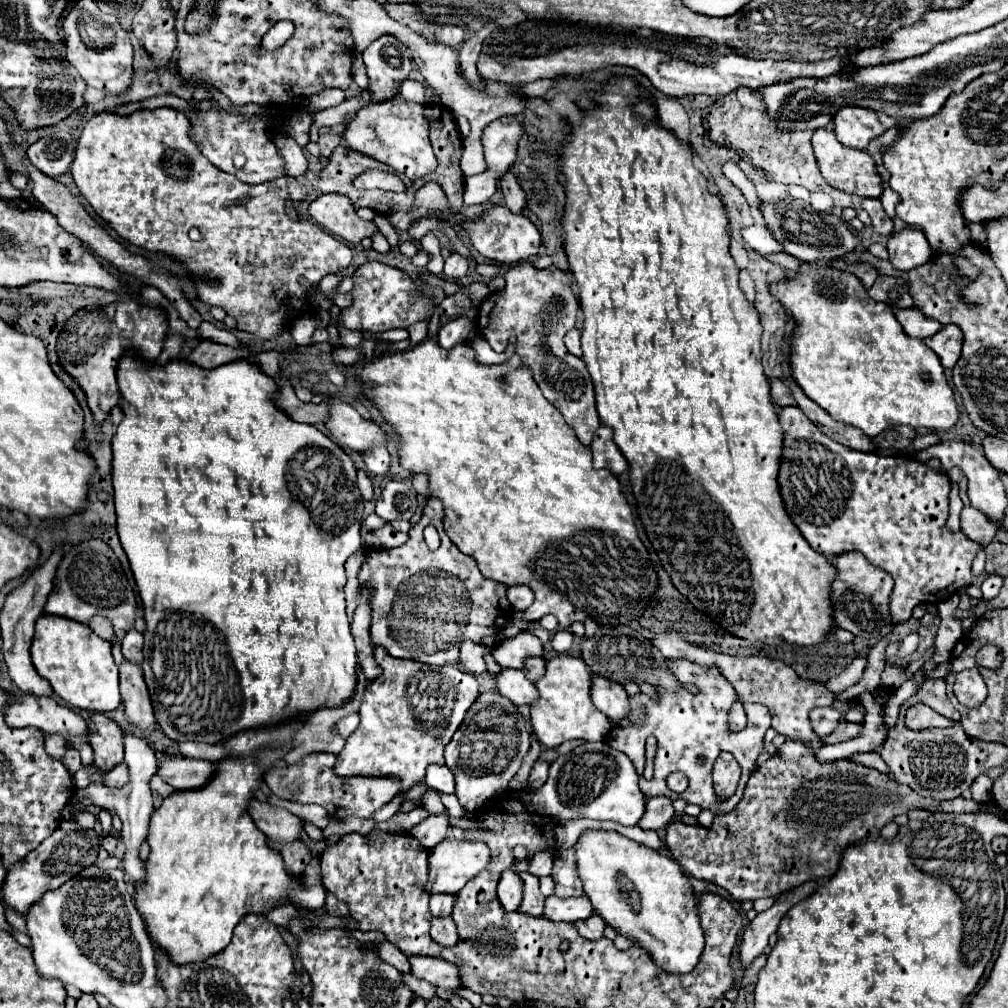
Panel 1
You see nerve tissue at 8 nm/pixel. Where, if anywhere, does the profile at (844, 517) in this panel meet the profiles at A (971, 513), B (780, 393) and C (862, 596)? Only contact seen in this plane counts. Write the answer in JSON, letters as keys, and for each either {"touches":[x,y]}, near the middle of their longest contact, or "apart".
{"A":{"touches":[971,539]},"B":{"touches":[786,405]},"C":{"touches":[877,567]}}

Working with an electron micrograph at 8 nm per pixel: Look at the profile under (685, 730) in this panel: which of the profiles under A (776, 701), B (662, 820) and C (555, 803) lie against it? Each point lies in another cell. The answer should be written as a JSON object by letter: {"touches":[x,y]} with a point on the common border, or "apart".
{"A":{"touches":[710,666]},"B":{"touches":[661,795]},"C":{"touches":[632,764]}}

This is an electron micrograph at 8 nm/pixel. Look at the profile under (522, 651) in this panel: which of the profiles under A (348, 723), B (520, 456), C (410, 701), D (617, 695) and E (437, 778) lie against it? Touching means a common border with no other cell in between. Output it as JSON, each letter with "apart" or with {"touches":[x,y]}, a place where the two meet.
{"A":"apart","B":{"touches":[512,637]},"C":"apart","D":"apart","E":"apart"}

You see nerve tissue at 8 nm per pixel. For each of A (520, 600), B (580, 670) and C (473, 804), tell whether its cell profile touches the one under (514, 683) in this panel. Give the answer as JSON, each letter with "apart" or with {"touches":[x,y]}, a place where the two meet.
{"A":"apart","B":{"touches":[538,697]},"C":{"touches":[510,700]}}

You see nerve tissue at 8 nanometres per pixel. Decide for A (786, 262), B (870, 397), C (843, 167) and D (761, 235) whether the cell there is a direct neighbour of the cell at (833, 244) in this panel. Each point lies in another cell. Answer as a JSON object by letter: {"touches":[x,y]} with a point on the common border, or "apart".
{"A":{"touches":[794,256]},"B":{"touches":[815,262]},"C":"apart","D":{"touches":[779,241]}}

